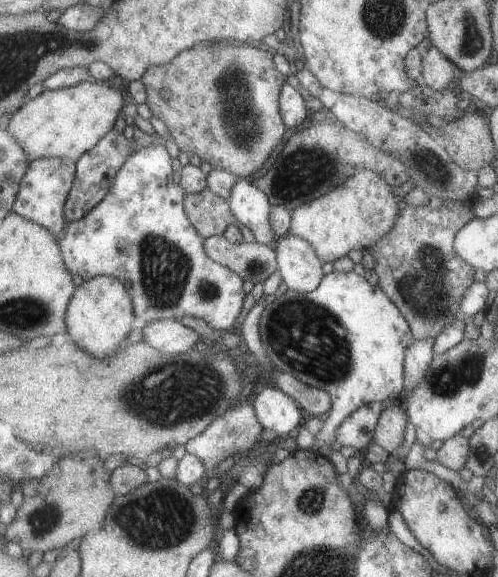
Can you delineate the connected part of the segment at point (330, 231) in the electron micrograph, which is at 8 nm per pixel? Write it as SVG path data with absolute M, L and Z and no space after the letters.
M354 169L337 187L291 210L288 234L308 242L321 263L333 262L352 249L368 250L392 228L396 213L397 200L387 182L371 170Z

